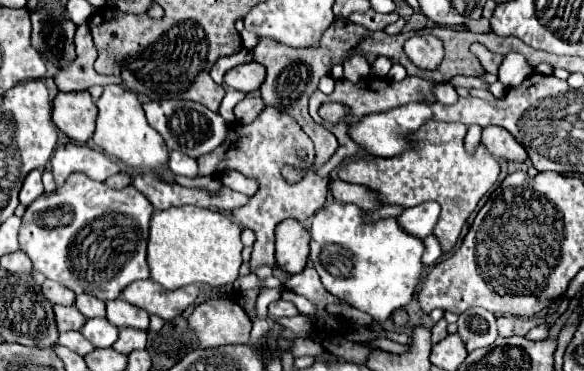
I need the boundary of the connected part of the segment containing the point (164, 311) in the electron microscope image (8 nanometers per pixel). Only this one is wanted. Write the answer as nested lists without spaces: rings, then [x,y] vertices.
[[[147,278],[135,280],[131,286],[127,286],[121,292],[121,298],[149,314],[155,314],[163,320],[171,320],[179,316],[187,306],[191,306],[197,300],[199,292],[201,290],[197,284],[185,286],[183,290],[163,290],[163,286]]]

